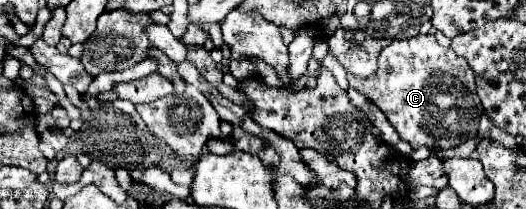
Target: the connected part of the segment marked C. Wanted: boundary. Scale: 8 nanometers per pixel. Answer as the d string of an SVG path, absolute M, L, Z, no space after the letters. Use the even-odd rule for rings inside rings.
M417 35L411 39L393 41L389 47L385 47L381 51L379 71L373 77L361 79L355 75L347 75L347 79L353 89L363 93L367 99L371 99L387 115L387 119L397 129L397 133L405 141L409 141L413 145L413 149L419 149L423 145L437 147L437 149L451 149L451 147L457 147L459 143L437 143L437 141L443 137L453 137L453 139L459 137L459 141L467 141L477 135L483 107L481 107L481 101L475 93L475 77L471 73L471 67L467 65L467 61L463 61L463 57L453 53L451 47L441 47L433 35ZM427 117L439 117L441 133L437 137L433 137L433 133L425 131L423 125L425 125Z

